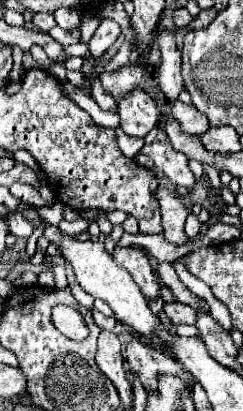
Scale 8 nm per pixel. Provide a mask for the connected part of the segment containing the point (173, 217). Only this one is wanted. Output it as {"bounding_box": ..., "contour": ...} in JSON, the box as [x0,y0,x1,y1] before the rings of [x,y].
{"bounding_box":[156,186,189,245],"contour":[[[159,186],[156,190],[156,198],[161,211],[163,236],[175,245],[183,245],[187,241],[187,237],[183,233],[183,225],[185,225],[185,219],[189,215],[187,207],[167,187]]]}

